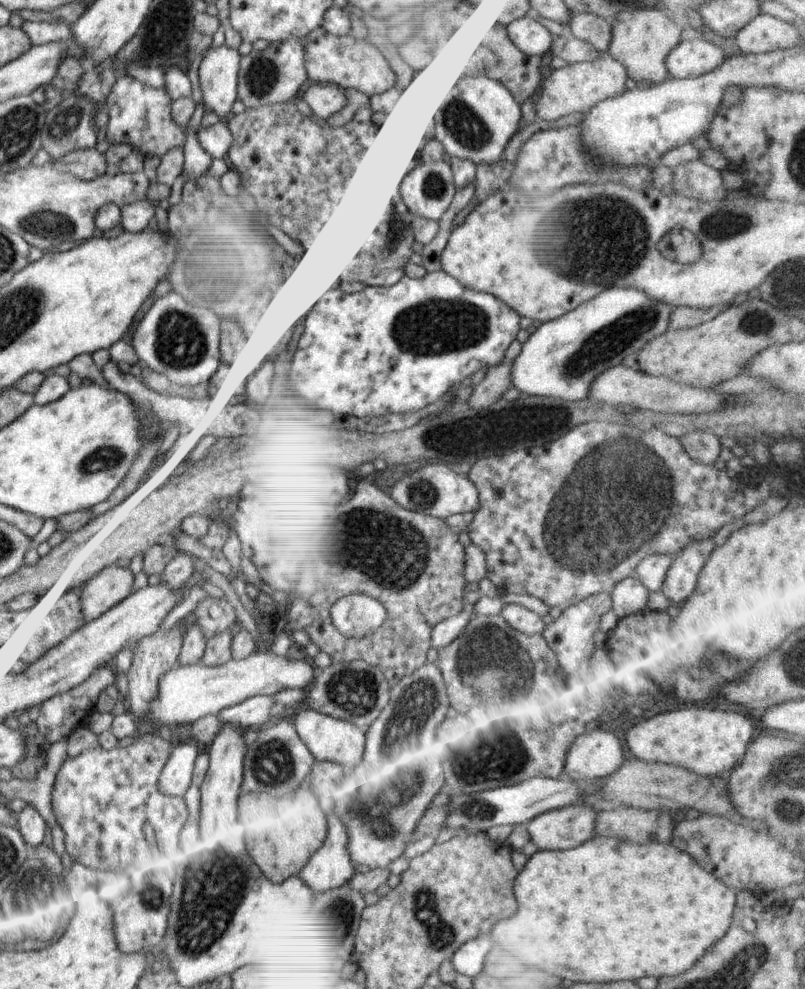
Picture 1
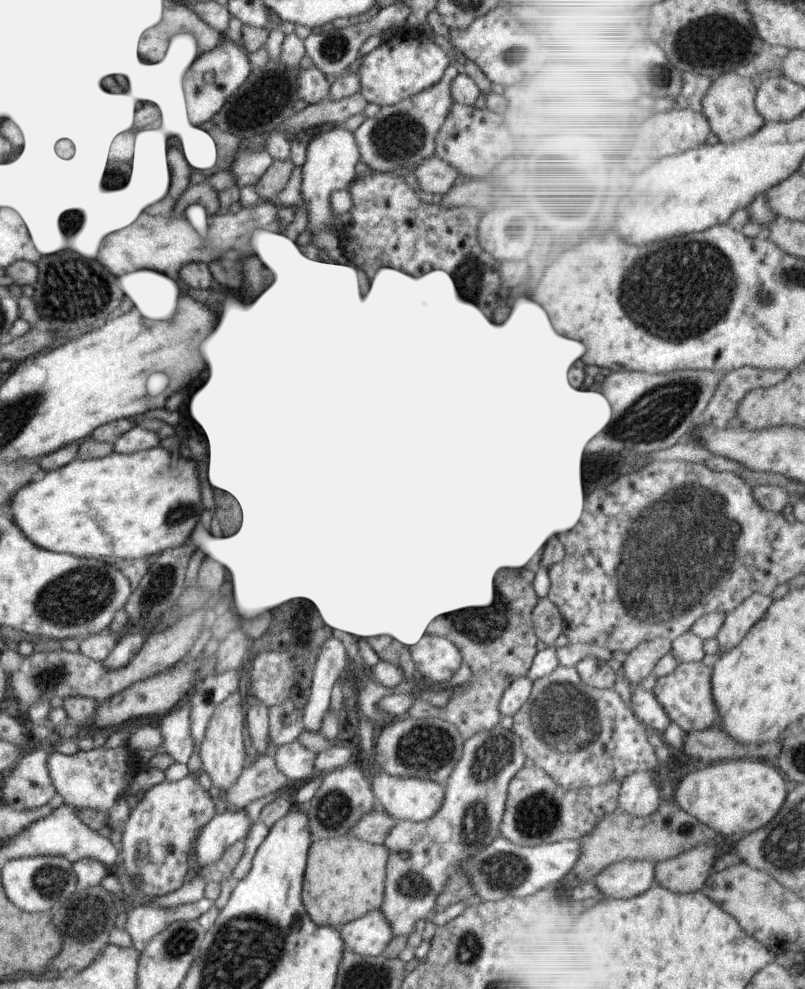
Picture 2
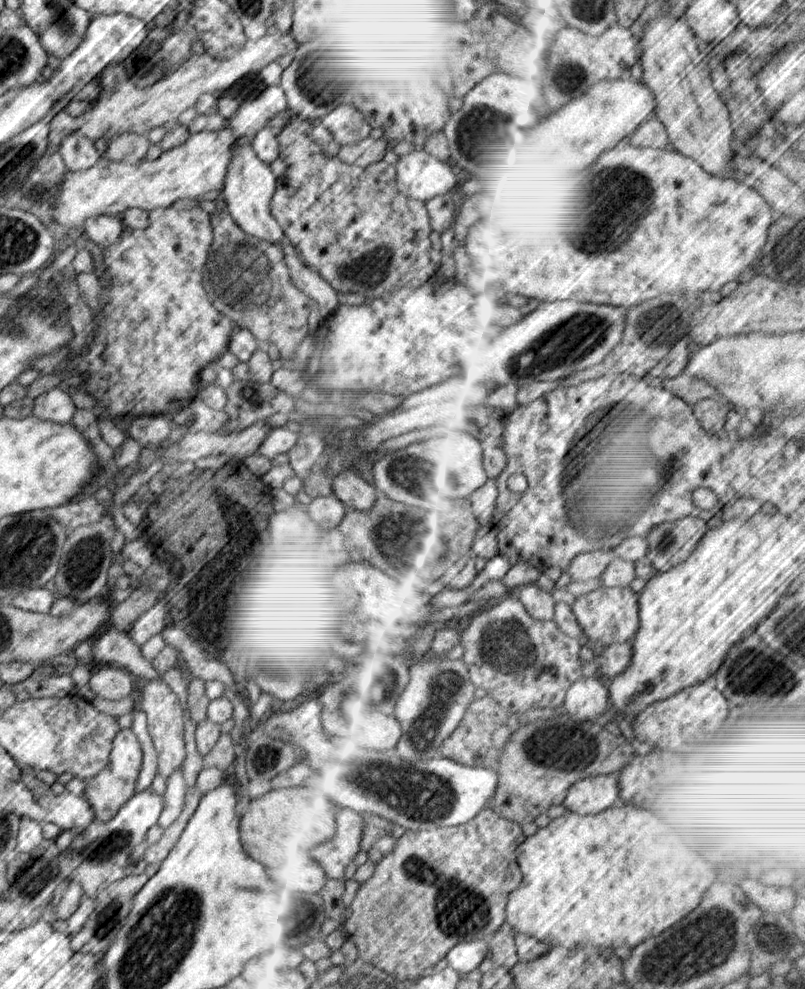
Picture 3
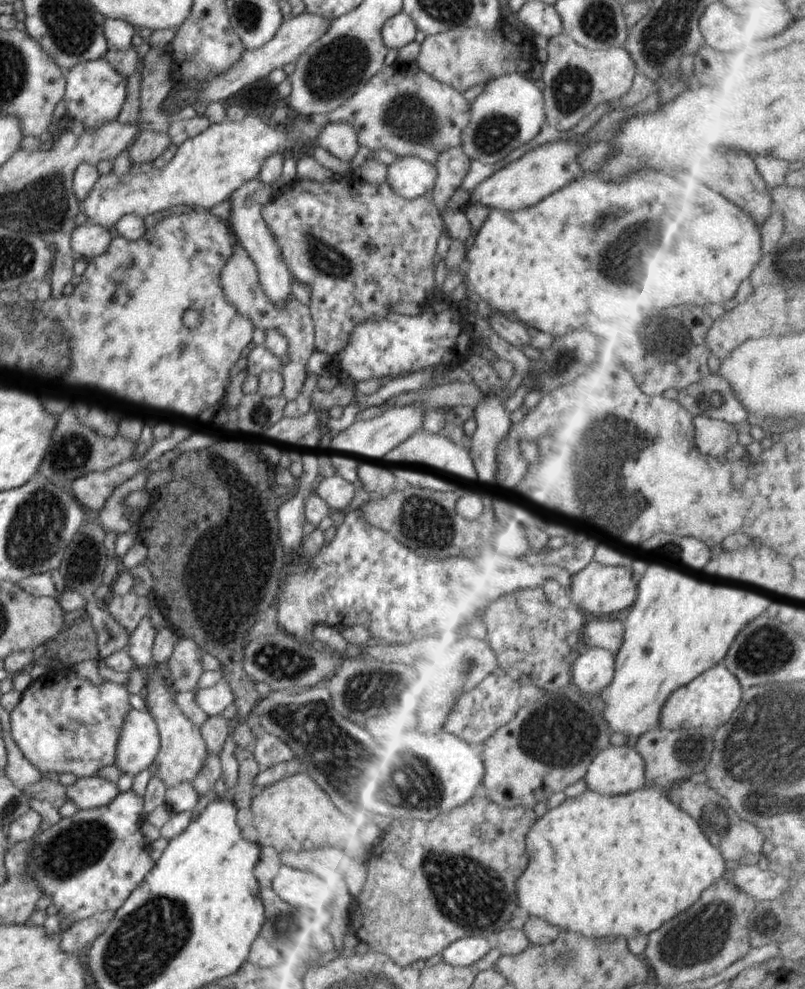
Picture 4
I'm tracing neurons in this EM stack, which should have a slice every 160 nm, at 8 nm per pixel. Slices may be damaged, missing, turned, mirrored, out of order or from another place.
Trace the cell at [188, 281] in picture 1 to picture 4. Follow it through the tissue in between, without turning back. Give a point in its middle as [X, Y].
[239, 278]

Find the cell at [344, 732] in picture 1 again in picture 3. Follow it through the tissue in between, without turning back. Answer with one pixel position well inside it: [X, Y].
[377, 732]

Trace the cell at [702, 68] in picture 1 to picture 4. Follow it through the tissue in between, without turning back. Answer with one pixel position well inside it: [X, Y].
[721, 28]

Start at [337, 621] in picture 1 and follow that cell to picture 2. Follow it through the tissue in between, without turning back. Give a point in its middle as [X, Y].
[437, 659]

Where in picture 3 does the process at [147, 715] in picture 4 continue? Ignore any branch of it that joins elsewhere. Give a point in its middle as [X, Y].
[107, 791]

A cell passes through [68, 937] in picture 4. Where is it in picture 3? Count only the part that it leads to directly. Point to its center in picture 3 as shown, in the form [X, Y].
[112, 907]

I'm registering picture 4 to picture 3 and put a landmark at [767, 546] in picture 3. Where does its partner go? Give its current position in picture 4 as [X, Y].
[763, 566]

